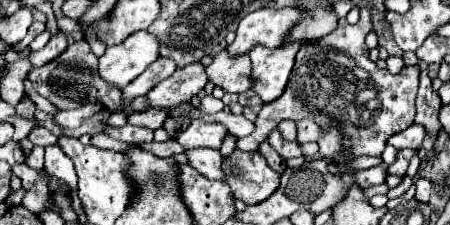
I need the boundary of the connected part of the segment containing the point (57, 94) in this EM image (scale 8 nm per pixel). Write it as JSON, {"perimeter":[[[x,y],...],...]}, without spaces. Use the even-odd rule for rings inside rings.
{"perimeter":[[[85,40],[73,42],[59,58],[55,58],[53,62],[45,64],[43,68],[33,68],[29,72],[29,80],[35,84],[35,90],[41,92],[51,92],[49,100],[59,108],[59,110],[69,110],[69,108],[77,108],[81,106],[85,100],[95,100],[103,106],[107,106],[110,111],[110,117],[107,122],[113,127],[122,127],[127,123],[129,115],[138,112],[141,108],[147,108],[146,96],[136,98],[135,102],[129,108],[123,108],[123,98],[121,98],[121,90],[109,86],[97,72],[97,58],[93,56],[89,44]]]}

